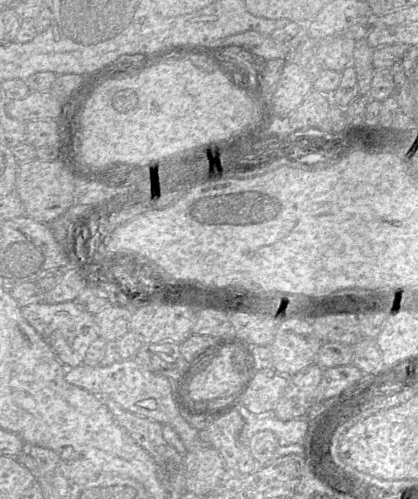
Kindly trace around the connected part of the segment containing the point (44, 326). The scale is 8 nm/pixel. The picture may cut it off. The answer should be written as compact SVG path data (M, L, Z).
M74 301L57 304L34 303L22 307L22 313L26 321L48 343L66 368L83 364L88 347L99 337L94 315L81 309Z

